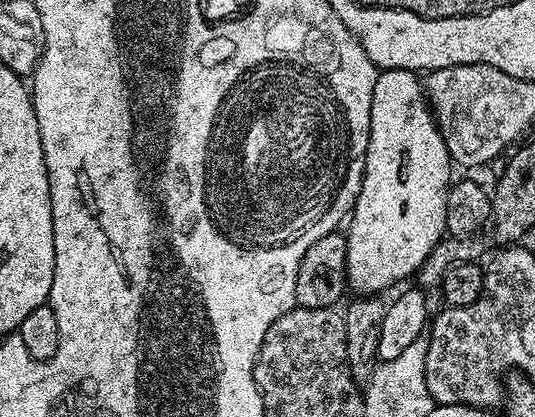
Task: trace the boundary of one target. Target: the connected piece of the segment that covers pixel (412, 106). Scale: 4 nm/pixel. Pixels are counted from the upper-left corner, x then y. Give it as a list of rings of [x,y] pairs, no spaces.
[[[403,69],[382,70],[375,81],[375,89],[371,93],[371,129],[369,130],[369,144],[365,154],[365,172],[361,188],[357,194],[357,200],[353,203],[353,209],[347,219],[347,269],[345,278],[348,286],[357,290],[356,294],[361,297],[373,297],[378,293],[385,293],[388,287],[393,287],[396,283],[401,283],[405,278],[416,276],[418,269],[427,261],[427,253],[435,249],[435,245],[441,239],[446,238],[447,230],[445,222],[447,221],[447,201],[450,189],[449,166],[451,160],[449,150],[439,133],[437,123],[433,120],[433,112],[429,110],[429,100],[425,98],[423,83],[414,72],[404,71]]]

